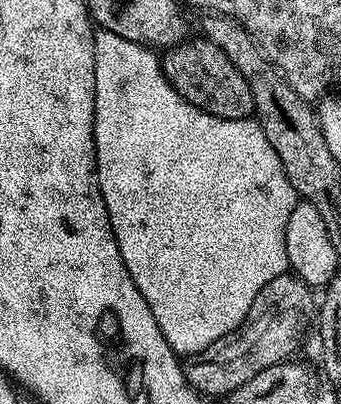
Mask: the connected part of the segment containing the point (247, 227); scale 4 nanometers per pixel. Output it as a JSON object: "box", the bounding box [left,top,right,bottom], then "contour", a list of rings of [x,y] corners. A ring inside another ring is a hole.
{"box":[94,28,299,355],"contour":[[[95,28],[94,58],[96,59],[96,99],[94,100],[94,167],[98,178],[98,189],[102,193],[104,203],[108,207],[108,219],[112,223],[112,231],[116,235],[116,243],[120,247],[120,255],[124,259],[124,267],[128,267],[128,275],[132,275],[132,283],[140,287],[140,295],[144,295],[144,303],[152,307],[152,315],[156,315],[156,323],[160,323],[160,331],[164,331],[164,339],[179,355],[199,353],[212,347],[217,341],[231,336],[241,325],[252,307],[252,299],[260,295],[260,287],[272,283],[282,273],[287,272],[286,244],[284,235],[288,227],[288,215],[299,202],[298,192],[292,183],[286,181],[286,172],[280,163],[280,155],[270,149],[268,135],[259,132],[258,161],[254,161],[254,153],[250,150],[251,118],[220,119],[216,115],[208,115],[192,103],[184,100],[166,81],[162,73],[160,57],[155,50],[132,43],[128,39],[120,39],[120,35],[112,35],[112,31]]]}

